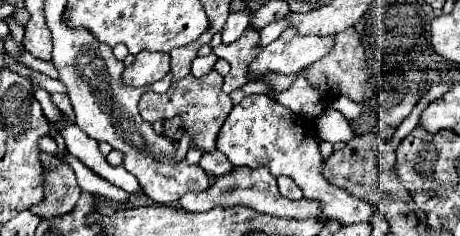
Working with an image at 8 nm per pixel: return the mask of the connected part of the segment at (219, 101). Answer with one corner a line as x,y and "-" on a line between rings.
211,70
209,74
195,78
195,76
185,76
183,80
177,82
175,90
167,90
165,94
155,94
155,92
145,92
139,100
139,114
143,116
145,122
153,124
165,118
175,118
179,116
183,120
183,128
185,132
191,136
191,146
199,148
201,152
215,152
215,142
217,142
217,134
223,126
223,122
227,120
227,114
233,108
233,102
229,98
229,94
225,94
221,90
223,86
223,76
215,70

